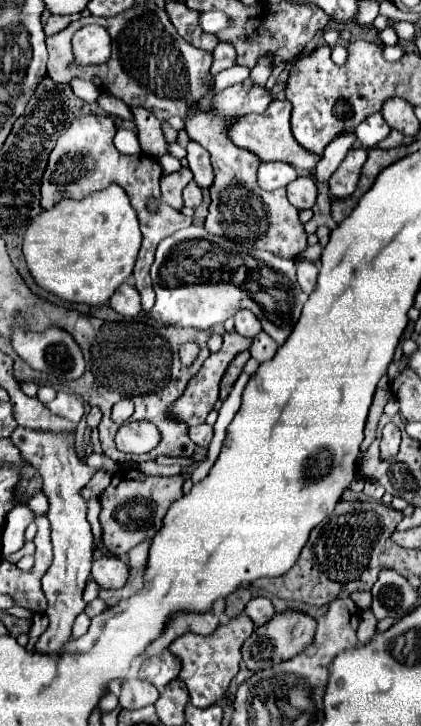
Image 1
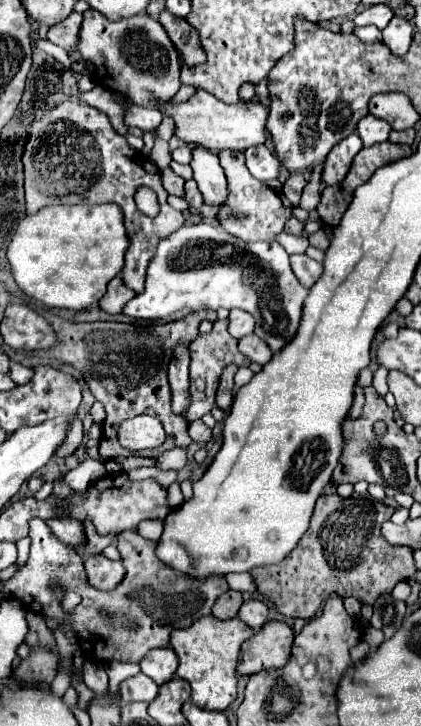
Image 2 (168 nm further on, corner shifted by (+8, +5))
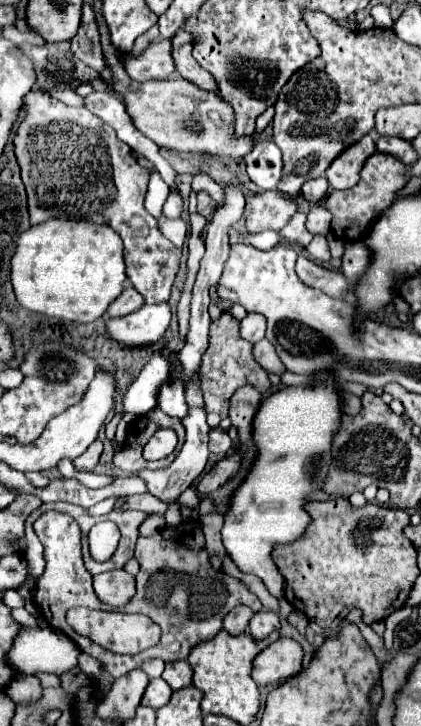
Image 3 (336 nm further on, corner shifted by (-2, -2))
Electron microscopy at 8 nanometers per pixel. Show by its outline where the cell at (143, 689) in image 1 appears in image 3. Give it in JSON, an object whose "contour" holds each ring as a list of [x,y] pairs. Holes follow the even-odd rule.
{"contour":[[[152,679],[150,685],[144,691],[142,697],[142,705],[152,707],[152,709],[160,709],[162,705],[166,705],[172,697],[172,689],[164,679]]]}

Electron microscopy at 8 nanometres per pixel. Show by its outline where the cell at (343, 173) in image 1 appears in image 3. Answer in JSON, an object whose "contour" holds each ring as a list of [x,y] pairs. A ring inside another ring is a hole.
{"contour":[[[364,135],[364,139],[356,141],[352,147],[348,147],[348,151],[342,151],[332,161],[332,165],[326,171],[328,183],[334,189],[350,189],[352,185],[358,183],[364,161],[374,153],[376,153],[376,141],[372,139],[372,135]]]}

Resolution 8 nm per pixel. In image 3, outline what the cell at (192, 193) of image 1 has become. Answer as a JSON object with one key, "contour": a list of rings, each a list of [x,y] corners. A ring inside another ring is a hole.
{"contour":[[[200,191],[200,193],[198,193],[198,213],[200,213],[202,217],[210,217],[214,211],[216,211],[214,199],[212,199],[208,193]]]}

